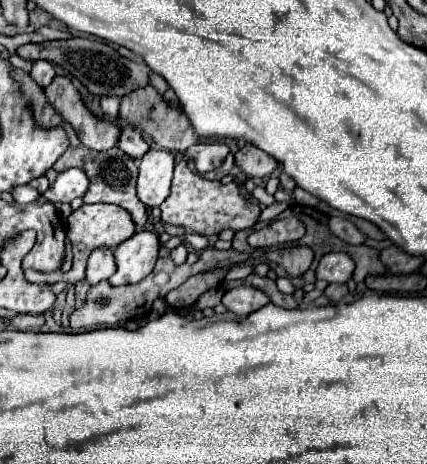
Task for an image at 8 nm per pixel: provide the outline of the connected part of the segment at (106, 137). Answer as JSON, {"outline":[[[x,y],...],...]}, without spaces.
{"outline":[[[55,76],[45,88],[45,96],[59,116],[73,126],[79,140],[91,150],[109,150],[117,144],[119,126],[95,116],[83,104],[77,88],[67,76]]]}

